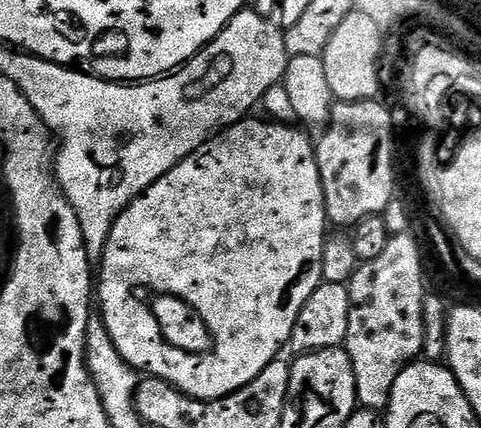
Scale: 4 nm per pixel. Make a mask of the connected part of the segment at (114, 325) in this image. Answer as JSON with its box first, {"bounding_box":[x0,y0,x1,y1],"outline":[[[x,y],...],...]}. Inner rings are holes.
{"bounding_box":[97,118,329,399],"outline":[[[255,118],[240,119],[212,134],[192,155],[185,157],[185,161],[169,169],[169,173],[165,173],[165,177],[155,182],[146,193],[138,195],[124,209],[121,217],[117,217],[97,267],[97,311],[105,329],[109,329],[109,337],[113,337],[113,345],[117,345],[117,353],[121,353],[121,357],[125,357],[125,361],[129,361],[129,365],[144,376],[164,379],[194,399],[220,399],[232,395],[237,389],[249,385],[253,377],[262,373],[265,365],[280,358],[282,351],[279,350],[290,344],[293,321],[297,321],[301,305],[309,301],[309,293],[323,282],[321,253],[323,241],[329,234],[329,220],[316,144],[312,140],[310,143],[298,126],[286,127],[283,123],[266,123]]]}

